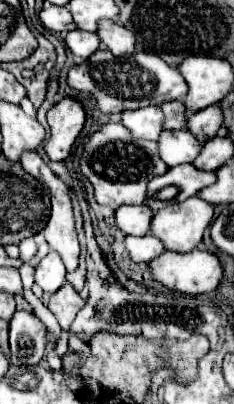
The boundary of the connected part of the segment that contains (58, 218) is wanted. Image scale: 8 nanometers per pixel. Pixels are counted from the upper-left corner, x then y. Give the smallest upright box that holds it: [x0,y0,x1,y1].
[20,151,80,271]

